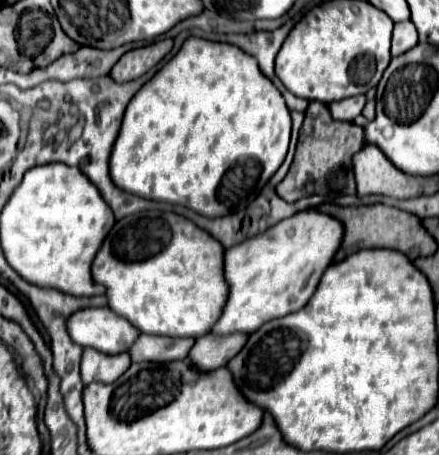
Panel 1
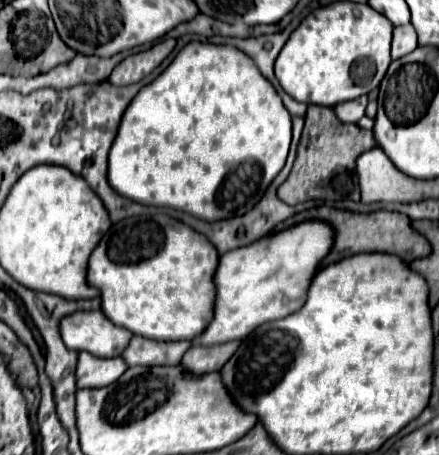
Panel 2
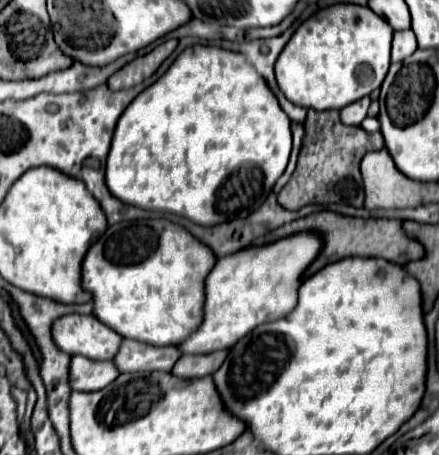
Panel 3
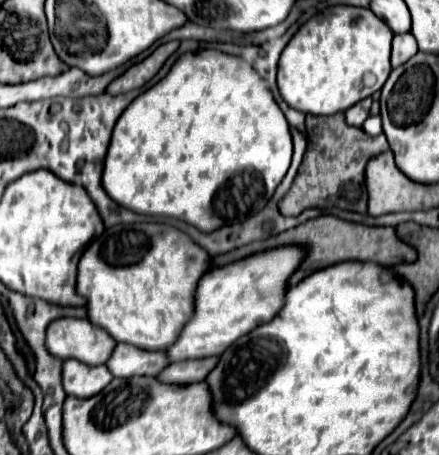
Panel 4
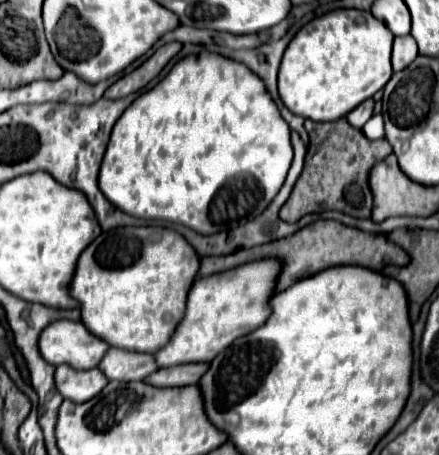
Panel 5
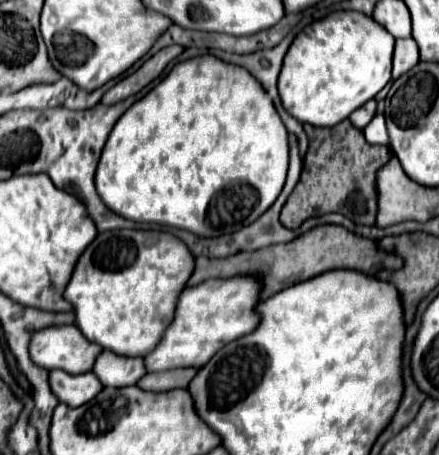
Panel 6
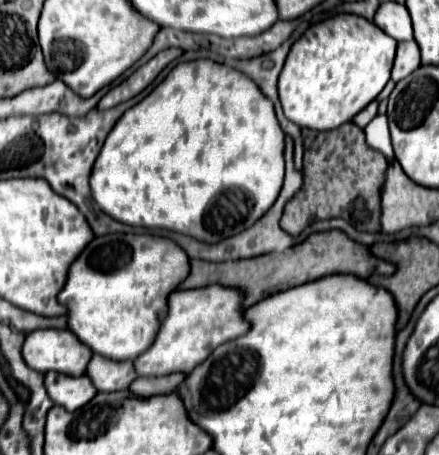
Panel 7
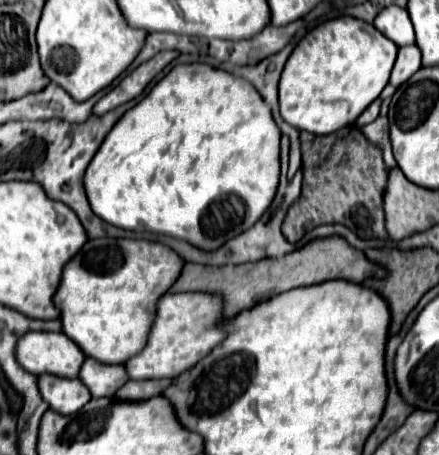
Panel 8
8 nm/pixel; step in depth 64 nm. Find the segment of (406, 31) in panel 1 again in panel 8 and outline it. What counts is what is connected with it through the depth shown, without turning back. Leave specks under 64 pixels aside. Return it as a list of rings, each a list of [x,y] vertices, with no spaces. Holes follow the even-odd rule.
[[[416,46],[400,48],[394,70],[392,70],[392,76],[390,76],[390,84],[394,88],[398,88],[400,84],[404,84],[418,70],[420,70],[420,50]]]

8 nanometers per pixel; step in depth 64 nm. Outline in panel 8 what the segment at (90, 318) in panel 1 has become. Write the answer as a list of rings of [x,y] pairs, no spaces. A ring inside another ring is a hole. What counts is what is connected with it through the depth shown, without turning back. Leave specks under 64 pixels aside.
[[[26,332],[16,344],[16,362],[30,374],[76,378],[84,354],[62,332]]]

